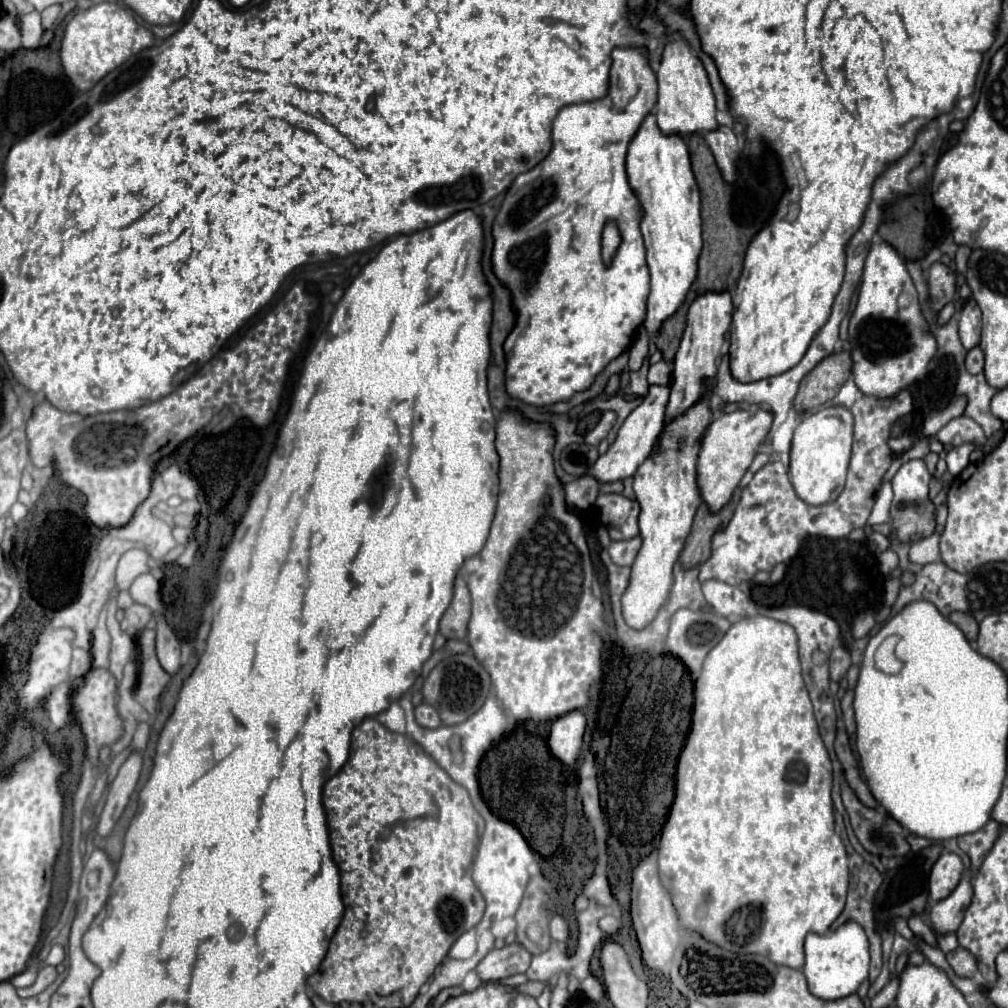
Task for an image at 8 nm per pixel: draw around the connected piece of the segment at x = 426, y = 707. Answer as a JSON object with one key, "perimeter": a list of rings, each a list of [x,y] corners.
{"perimeter":[[[422,702],[420,706],[416,706],[416,722],[424,728],[438,728],[442,722],[440,722],[440,716],[438,716],[438,710],[434,710],[434,706]]]}

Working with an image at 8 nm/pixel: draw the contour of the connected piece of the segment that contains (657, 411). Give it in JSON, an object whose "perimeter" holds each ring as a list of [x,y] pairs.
{"perimeter":[[[650,386],[650,394],[644,398],[644,402],[636,410],[632,410],[632,414],[624,420],[614,444],[608,448],[606,454],[602,454],[596,460],[596,464],[590,470],[590,474],[600,484],[630,478],[638,470],[638,466],[650,456],[650,452],[652,452],[652,448],[654,448],[662,428],[664,428],[664,410],[668,404],[668,394],[670,394],[668,386]]]}

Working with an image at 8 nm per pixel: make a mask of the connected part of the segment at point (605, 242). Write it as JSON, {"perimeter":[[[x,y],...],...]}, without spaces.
{"perimeter":[[[608,222],[606,228],[604,228],[604,234],[602,234],[602,258],[604,258],[606,262],[612,260],[618,244],[620,244],[620,232],[618,232],[616,224]]]}

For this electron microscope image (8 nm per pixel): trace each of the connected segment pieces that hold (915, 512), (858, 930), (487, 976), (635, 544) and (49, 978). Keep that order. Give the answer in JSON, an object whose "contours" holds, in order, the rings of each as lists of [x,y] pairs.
{"contours":[[[[910,460],[906,462],[898,474],[892,478],[894,486],[894,500],[892,500],[892,526],[896,532],[896,538],[900,542],[914,542],[930,536],[934,532],[934,504],[928,498],[928,478],[930,472],[924,464],[924,460]]],[[[848,920],[846,924],[838,926],[828,934],[814,934],[814,932],[808,934],[804,940],[804,952],[806,952],[806,964],[802,972],[808,980],[810,992],[822,1000],[838,1000],[850,996],[868,978],[868,966],[870,966],[868,938],[864,928],[854,920]]],[[[506,944],[504,948],[494,948],[490,950],[484,960],[478,964],[476,972],[480,980],[502,980],[514,974],[522,974],[528,970],[532,960],[532,954],[520,944]]],[[[638,536],[630,538],[630,540],[622,540],[622,542],[612,542],[608,548],[612,562],[618,566],[632,566],[632,562],[640,550],[640,544],[642,544],[642,540]]],[[[44,966],[44,968],[40,970],[40,974],[38,974],[38,980],[36,980],[32,986],[28,986],[28,988],[20,988],[20,990],[18,990],[18,996],[20,996],[20,998],[36,996],[36,994],[40,994],[44,988],[48,988],[54,980],[56,980],[56,968],[54,968],[54,966]]]]}

